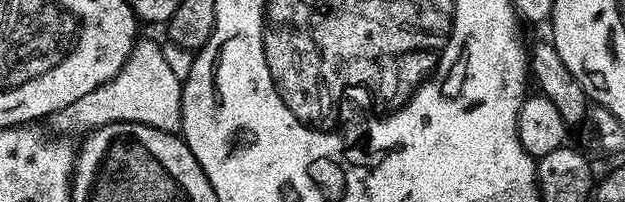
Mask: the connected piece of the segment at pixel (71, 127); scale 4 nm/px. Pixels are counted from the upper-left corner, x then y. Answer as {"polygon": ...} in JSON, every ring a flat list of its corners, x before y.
{"polygon":[[138,40,133,46,127,63,107,83,95,87,83,99,75,99,58,113,54,113,51,124,61,135,73,135,76,129,92,131,100,125,111,123,143,123,164,133,180,134,181,131,181,87,183,81,173,70,165,53,153,41]]}

